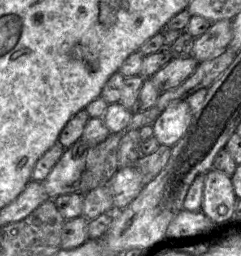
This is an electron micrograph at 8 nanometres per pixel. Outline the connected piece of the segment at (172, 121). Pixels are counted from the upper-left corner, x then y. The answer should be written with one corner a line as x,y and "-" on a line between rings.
185,100
171,103
154,121
154,136
160,145
174,146
187,131
192,111

